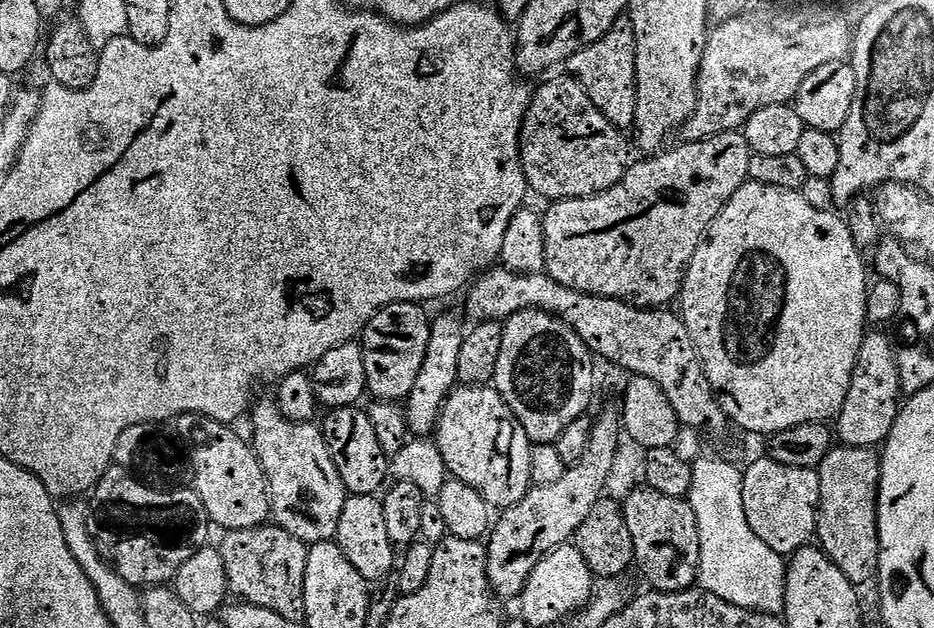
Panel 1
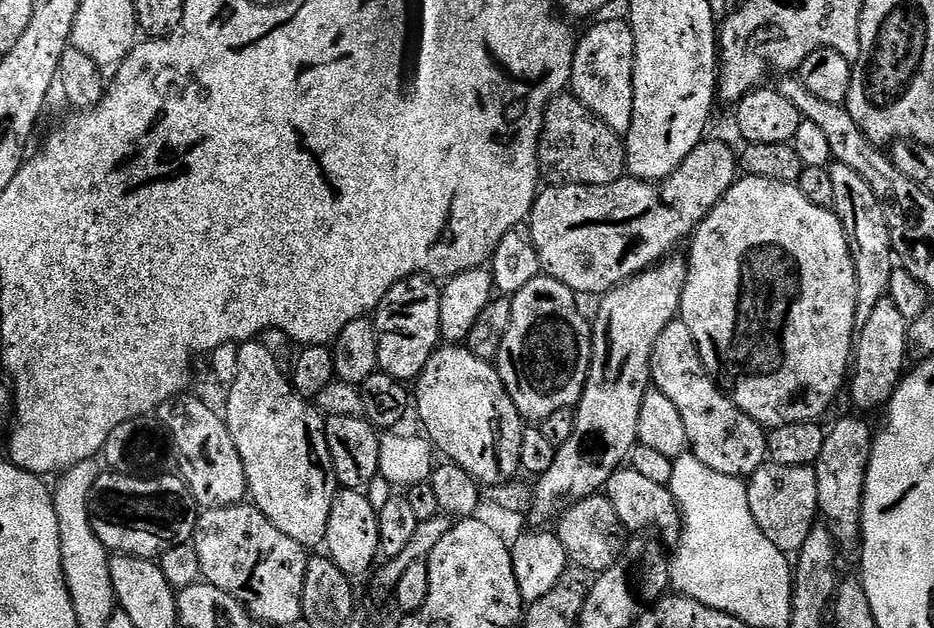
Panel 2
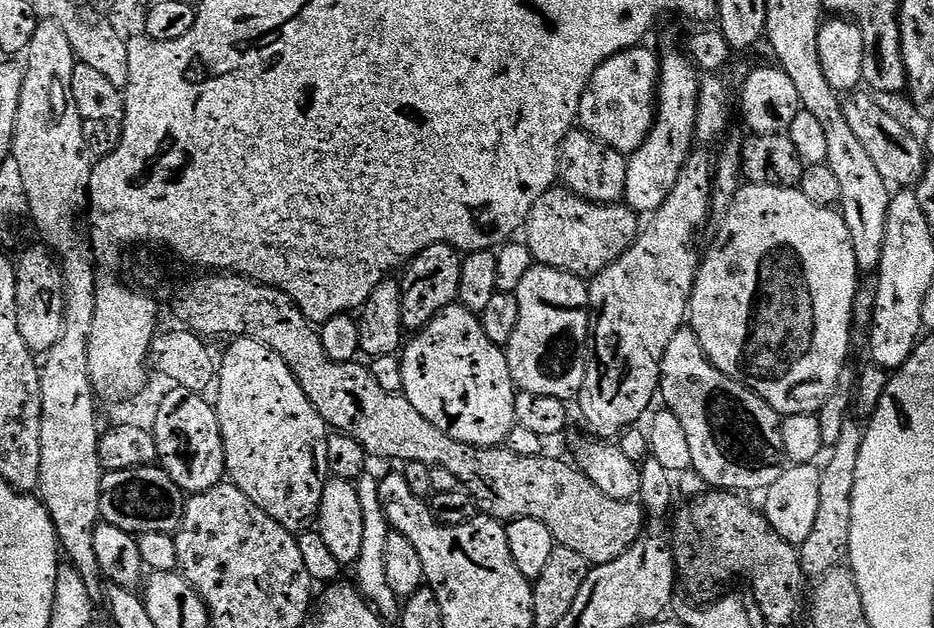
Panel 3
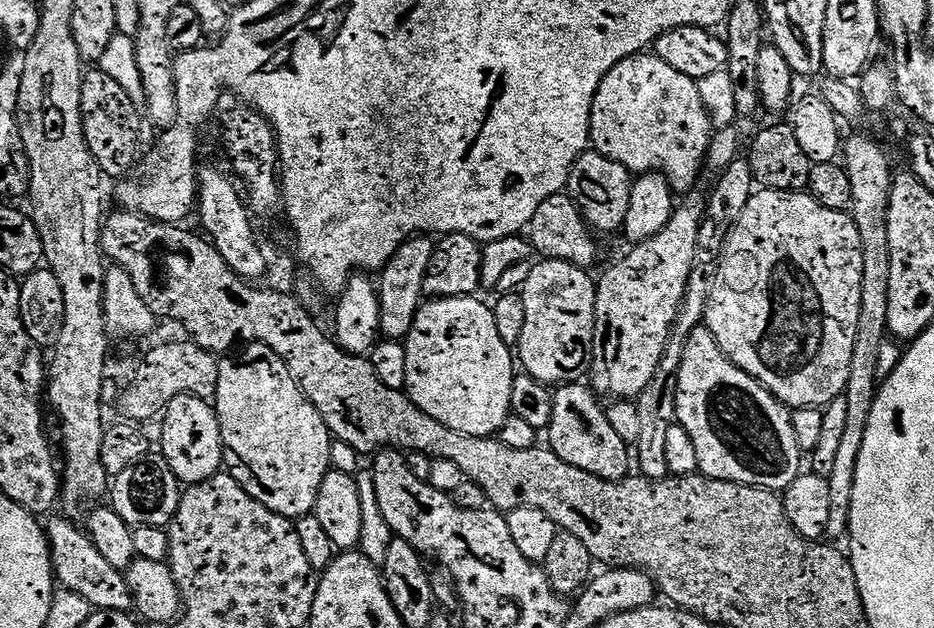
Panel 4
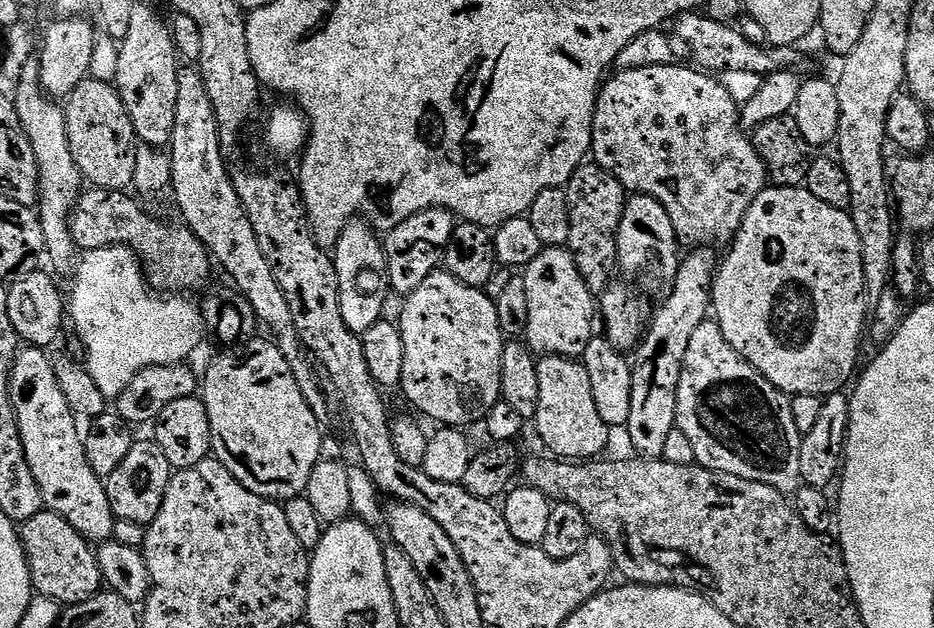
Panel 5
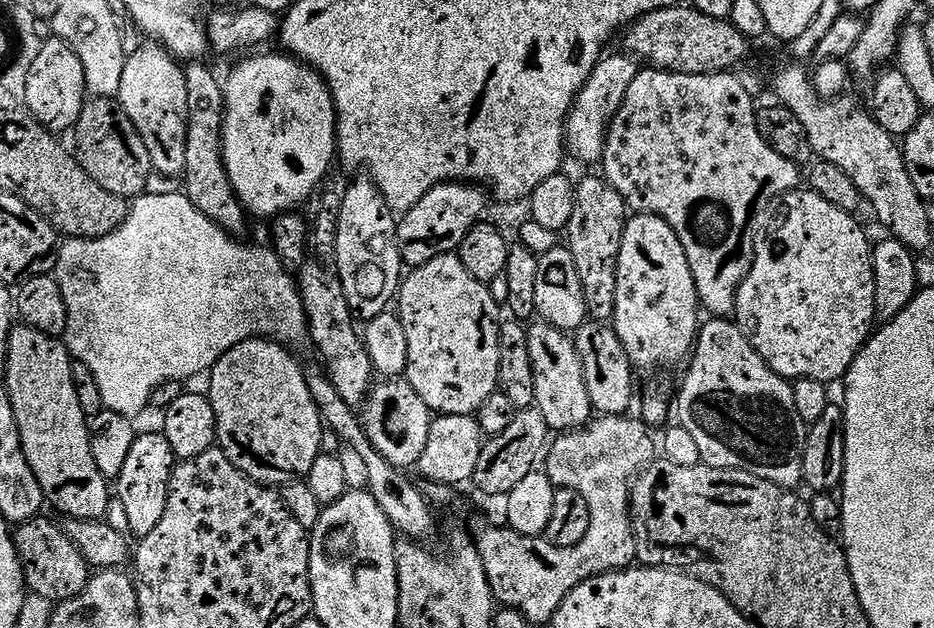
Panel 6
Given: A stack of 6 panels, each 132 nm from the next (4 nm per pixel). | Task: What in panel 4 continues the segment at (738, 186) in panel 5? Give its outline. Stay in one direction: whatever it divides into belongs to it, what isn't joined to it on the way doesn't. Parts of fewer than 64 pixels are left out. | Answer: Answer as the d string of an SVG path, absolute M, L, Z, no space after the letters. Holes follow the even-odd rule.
M655 54L627 56L602 78L588 123L590 144L606 158L626 166L633 174L658 172L668 180L673 193L688 194L697 186L700 171L705 171L708 147L714 127L699 94L697 81L674 70Z

